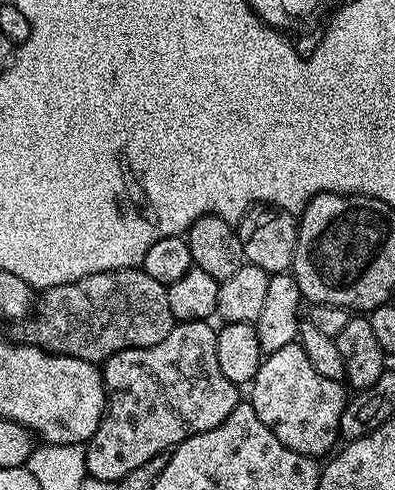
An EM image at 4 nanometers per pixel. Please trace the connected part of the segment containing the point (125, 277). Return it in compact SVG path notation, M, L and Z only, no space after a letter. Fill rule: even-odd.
M141 267L121 268L88 274L68 284L52 286L37 297L34 310L17 325L17 339L24 344L35 344L46 352L56 356L71 356L88 361L89 364L101 365L112 354L125 348L151 348L156 342L164 342L175 326L172 306L168 306L167 285L148 278Z

